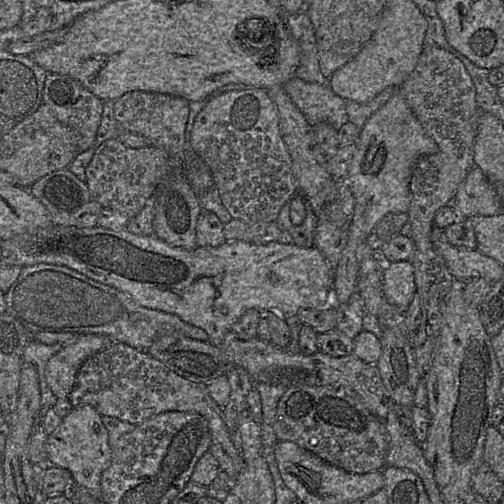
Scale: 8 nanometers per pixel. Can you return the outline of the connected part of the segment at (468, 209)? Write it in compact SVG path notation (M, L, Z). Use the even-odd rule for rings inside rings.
M473 167L458 187L451 203L461 218L503 213L500 199L483 171Z

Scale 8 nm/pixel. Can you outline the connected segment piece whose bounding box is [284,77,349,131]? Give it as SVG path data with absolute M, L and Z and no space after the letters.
M293 77L284 89L311 127L327 122L337 131L349 122L346 101L330 89L328 81L321 85Z

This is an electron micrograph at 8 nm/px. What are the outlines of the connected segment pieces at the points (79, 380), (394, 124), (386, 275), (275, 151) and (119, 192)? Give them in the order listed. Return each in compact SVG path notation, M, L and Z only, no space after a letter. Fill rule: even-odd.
M110 342L80 366L68 399L73 408L90 405L101 416L115 417L134 425L167 411L197 413L205 418L209 426L211 444L208 451L217 460L221 471L236 478L245 464L233 443L232 433L225 425L222 407L213 400L206 386L207 384L179 376L164 363L149 356L146 351L124 343Z
M399 88L395 89L390 99L370 116L360 130L347 174L354 208L345 246L339 263L333 270L331 303L334 308L346 303L357 290L358 247L372 239L376 224L384 215L407 212L411 201L409 186L415 163L420 157L436 154L438 151L438 144L415 117Z
M409 260L383 263L383 292L391 305L406 310L416 292Z
M246 88L245 90L230 91L223 93L212 100L198 113L191 129L188 147L193 150L209 167L214 180L221 202L230 214L231 218L237 218L245 222L247 225L263 221L275 222L281 207L287 204L290 199L297 194L297 183L292 174L291 157L283 142L279 130L278 113L275 105L266 90L259 88Z
M108 139L94 148L93 158L85 170L85 183L92 197L103 209L115 210L131 218L141 212L161 179L173 167L169 154L154 145L130 148L119 140Z

